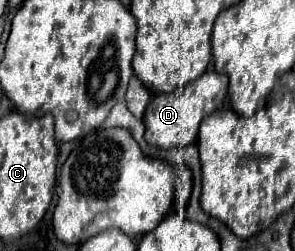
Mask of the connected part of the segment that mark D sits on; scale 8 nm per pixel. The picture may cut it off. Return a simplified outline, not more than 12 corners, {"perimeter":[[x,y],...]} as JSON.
{"perimeter":[[207,71],[145,109],[149,145],[197,139],[227,95],[225,73]]}

